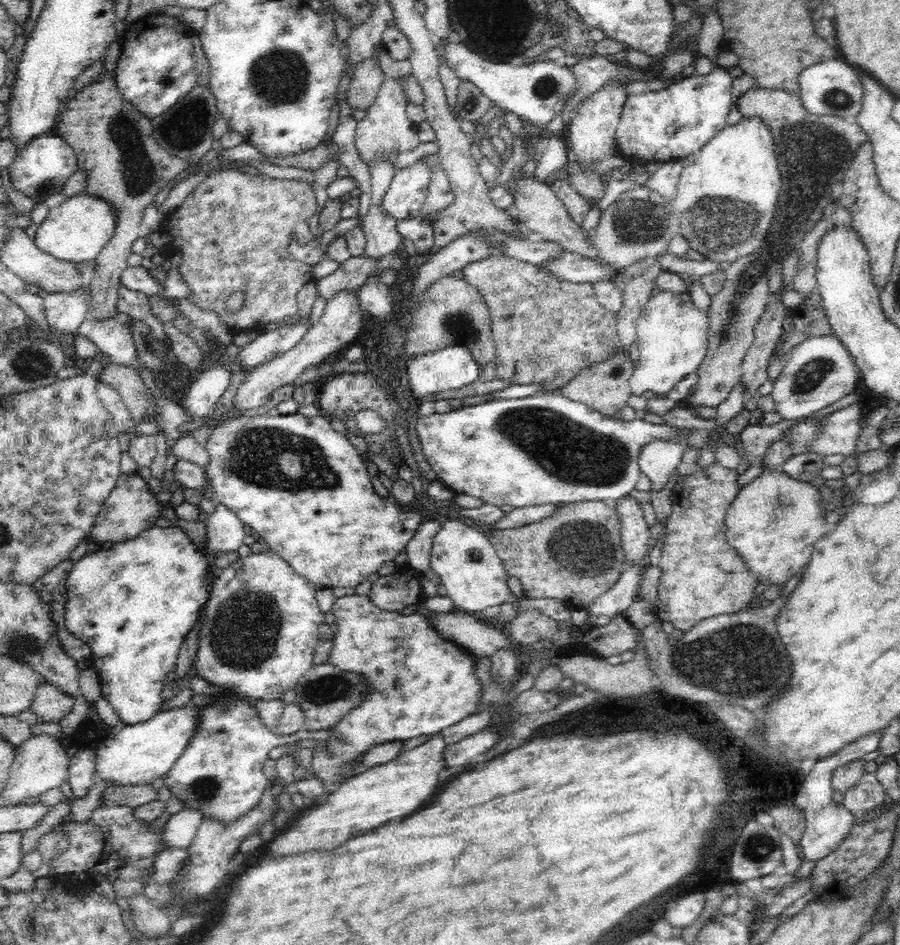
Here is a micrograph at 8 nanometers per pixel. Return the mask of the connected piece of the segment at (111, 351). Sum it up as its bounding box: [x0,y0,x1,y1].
[78,315,144,374]

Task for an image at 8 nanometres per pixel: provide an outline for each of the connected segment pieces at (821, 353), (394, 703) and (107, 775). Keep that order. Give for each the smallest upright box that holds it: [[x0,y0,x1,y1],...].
[[769,334,860,420],[312,593,480,784],[94,706,200,786]]

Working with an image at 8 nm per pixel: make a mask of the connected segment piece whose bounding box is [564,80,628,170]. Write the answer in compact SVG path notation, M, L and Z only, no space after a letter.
M608 82L604 88L600 88L582 101L582 106L573 121L568 125L568 134L564 136L569 150L569 162L579 164L583 170L590 170L590 162L600 162L610 155L612 144L615 144L617 126L622 114L626 97L627 82Z

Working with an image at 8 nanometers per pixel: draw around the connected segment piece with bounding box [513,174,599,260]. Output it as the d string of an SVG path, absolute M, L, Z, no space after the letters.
M522 174L522 176L515 176L518 177L516 180L516 192L514 192L514 208L513 211L515 212L515 217L522 221L532 232L535 232L538 235L539 240L549 240L550 242L555 242L556 244L561 244L563 246L563 250L567 250L568 253L580 254L582 256L587 256L592 260L596 260L599 258L598 249L594 246L594 243L590 241L590 235L588 235L588 231L584 230L584 228L579 225L578 223L574 222L571 219L570 213L564 206L564 203L558 198L558 195L550 188L550 185L546 182L538 182L535 178L532 178L532 175L528 176L527 174Z

